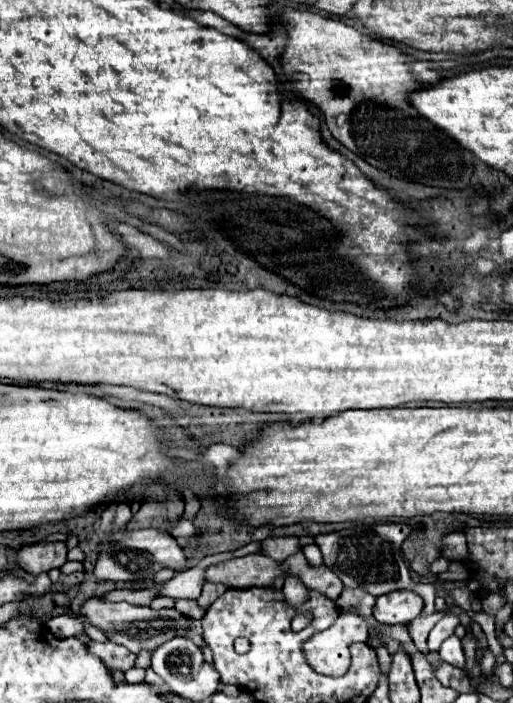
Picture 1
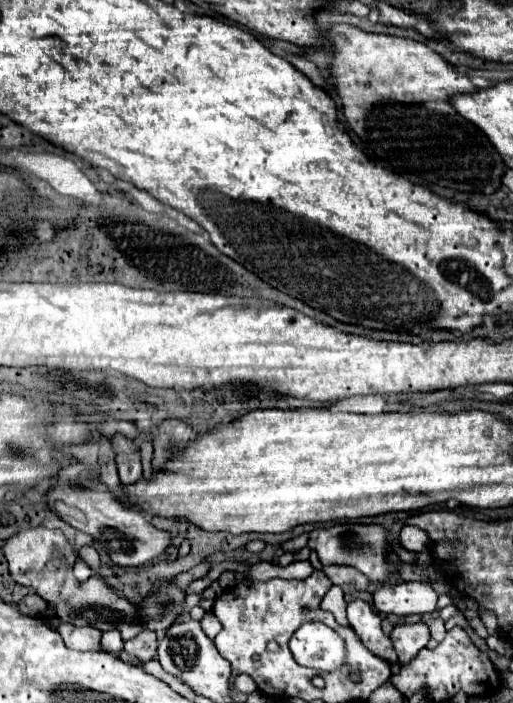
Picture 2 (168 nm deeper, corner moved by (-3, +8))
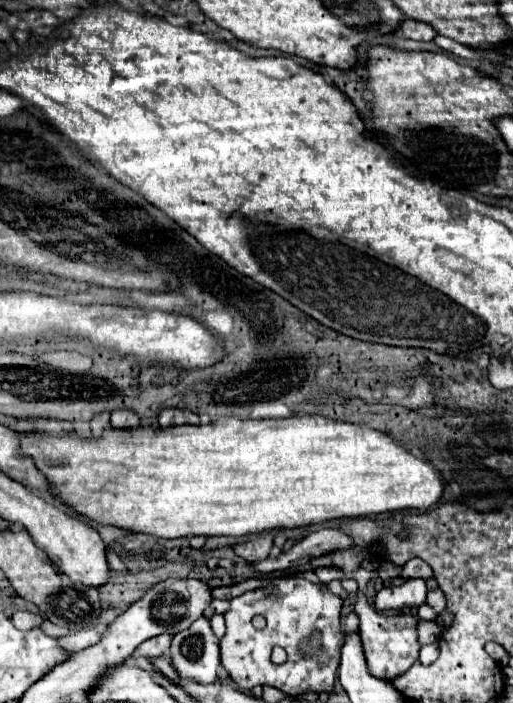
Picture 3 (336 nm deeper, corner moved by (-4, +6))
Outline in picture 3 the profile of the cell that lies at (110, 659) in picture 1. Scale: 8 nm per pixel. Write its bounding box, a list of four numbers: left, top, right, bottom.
[139,633,171,657]

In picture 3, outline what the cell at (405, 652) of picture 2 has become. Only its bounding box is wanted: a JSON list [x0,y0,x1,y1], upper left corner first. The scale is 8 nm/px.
[419,621,441,645]

